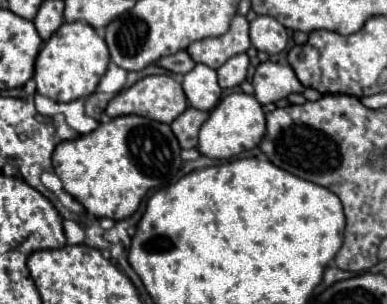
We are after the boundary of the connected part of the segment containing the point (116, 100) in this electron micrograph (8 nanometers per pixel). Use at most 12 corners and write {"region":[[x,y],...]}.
{"region":[[151,75],[115,95],[109,117],[173,123],[187,109],[181,83]]}

